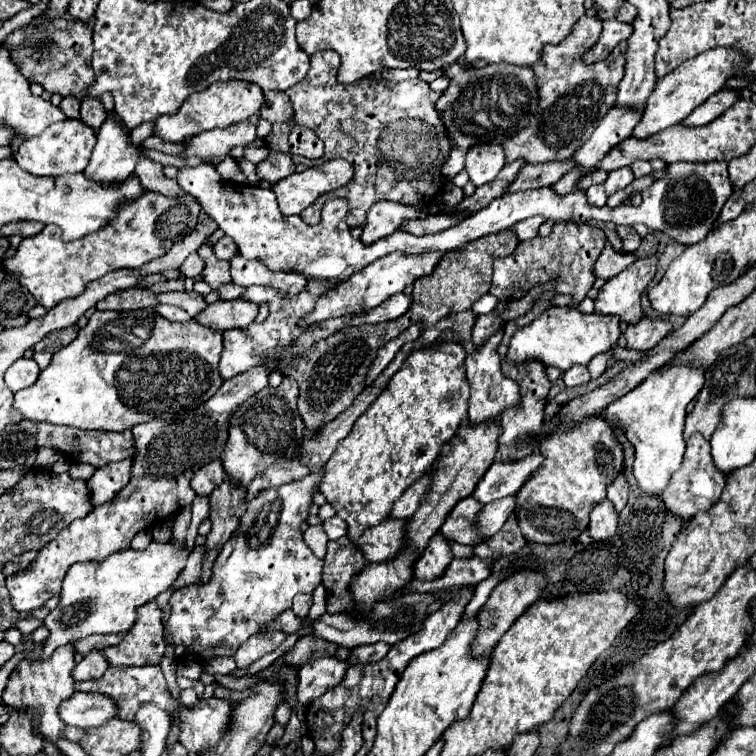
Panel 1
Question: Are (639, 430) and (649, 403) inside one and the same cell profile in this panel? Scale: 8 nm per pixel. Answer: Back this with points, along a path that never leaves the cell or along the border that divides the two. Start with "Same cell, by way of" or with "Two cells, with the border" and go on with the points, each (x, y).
Same cell, by way of (645, 416)

